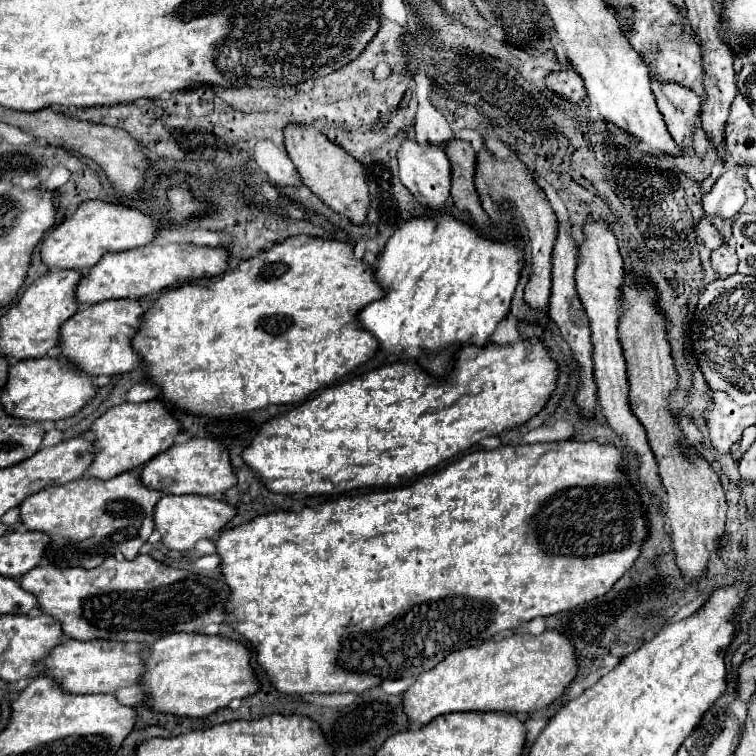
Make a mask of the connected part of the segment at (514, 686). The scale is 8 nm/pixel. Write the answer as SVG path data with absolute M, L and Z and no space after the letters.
M545 630L541 636L511 634L495 642L483 642L479 648L449 654L437 668L417 678L403 694L403 706L409 720L421 724L447 712L469 710L507 710L525 716L555 702L575 676L577 656L573 644L557 630Z

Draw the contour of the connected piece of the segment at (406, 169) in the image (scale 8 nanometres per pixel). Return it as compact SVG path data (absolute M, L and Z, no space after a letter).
M403 140L399 152L397 152L397 160L399 160L399 176L401 182L409 188L409 192L423 204L429 206L433 210L439 210L445 206L447 198L449 198L449 178L451 178L451 164L447 160L447 154L443 148L439 146L421 146L415 140Z

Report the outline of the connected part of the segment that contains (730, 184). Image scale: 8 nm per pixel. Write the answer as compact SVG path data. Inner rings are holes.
M729 166L723 176L715 182L713 190L703 196L705 214L719 214L721 218L737 216L739 208L747 202L747 188L749 182L745 182L745 166Z

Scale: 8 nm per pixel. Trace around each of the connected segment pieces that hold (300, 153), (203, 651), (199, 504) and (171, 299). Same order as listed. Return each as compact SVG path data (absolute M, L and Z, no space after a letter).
M289 122L285 128L285 150L293 160L303 184L317 194L331 210L347 216L353 224L363 224L367 220L369 190L363 178L363 166L349 156L339 144L333 144L317 126Z
M167 634L159 638L151 650L151 658L145 664L141 684L147 688L145 704L149 704L153 710L189 718L203 718L213 714L217 708L225 708L231 700L253 696L259 690L257 674L251 668L251 650L241 642L207 634Z
M187 494L187 496L163 496L155 506L155 530L161 532L163 544L171 550L189 550L195 546L201 538L213 538L231 518L237 514L237 510L211 496L199 496L199 494Z
M293 236L287 238L273 248L257 254L255 258L243 260L235 270L227 272L225 276L217 278L209 284L185 284L181 288L169 290L159 300L151 304L151 310L143 316L141 328L137 336L133 338L133 346L137 354L143 358L143 370L149 374L149 378L161 388L161 396L171 402L171 406L179 406L191 414L203 414L203 416L231 416L241 414L257 408L267 408L271 404L299 404L307 400L311 394L315 394L321 388L327 388L329 384L339 382L349 372L357 370L361 364L371 360L375 352L379 350L379 344L371 332L367 332L361 324L357 314L371 302L385 296L385 288L375 280L375 268L371 264L365 264L363 260L353 258L353 246L349 242L339 240L325 240L325 238L313 238L313 236Z

